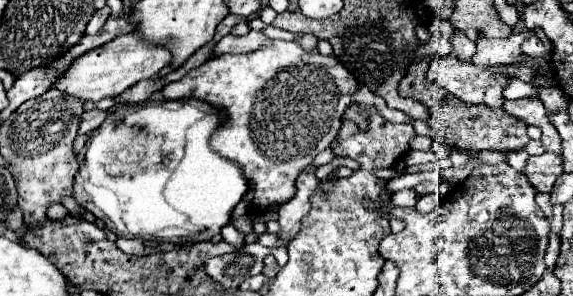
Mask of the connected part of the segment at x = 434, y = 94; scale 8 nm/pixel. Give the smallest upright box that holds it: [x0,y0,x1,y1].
[399,58,529,152]

